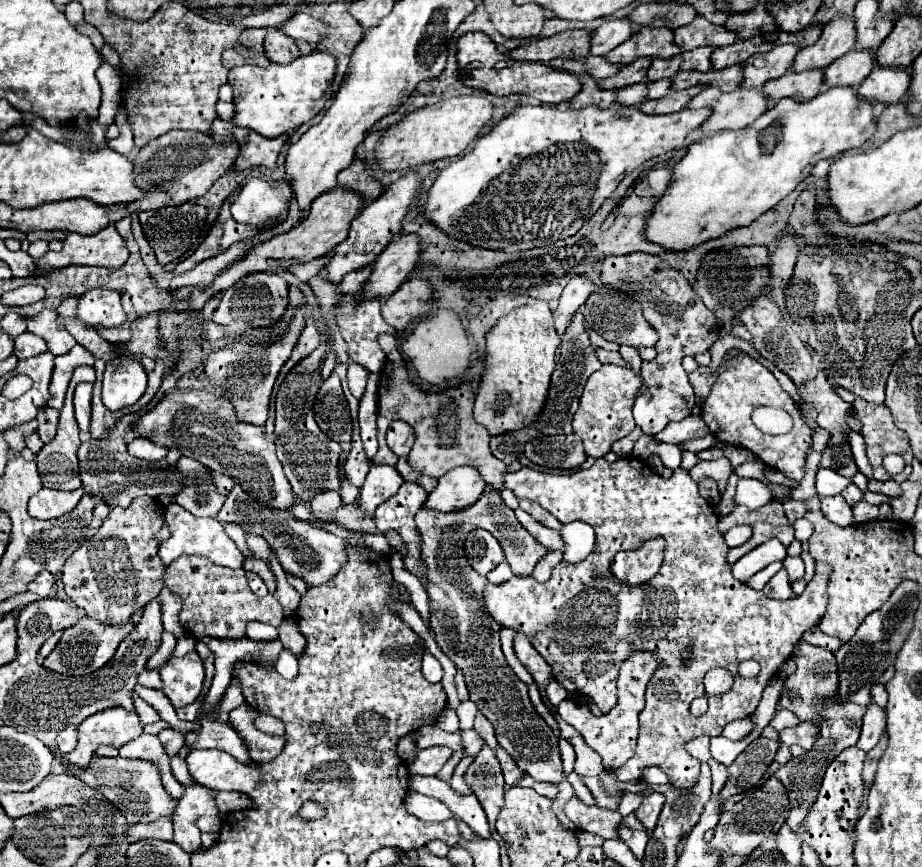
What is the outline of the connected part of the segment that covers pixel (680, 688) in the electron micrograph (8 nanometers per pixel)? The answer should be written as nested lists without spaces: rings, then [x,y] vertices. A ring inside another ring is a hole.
[[[631,457],[619,459],[615,463],[597,459],[589,469],[581,469],[569,475],[551,475],[527,467],[517,473],[505,473],[503,487],[511,489],[517,499],[539,503],[561,523],[589,523],[595,529],[597,541],[593,553],[581,563],[559,563],[547,583],[537,583],[533,577],[513,577],[503,585],[487,585],[485,605],[497,623],[521,631],[531,639],[531,645],[551,665],[553,677],[569,693],[591,697],[603,713],[611,711],[615,705],[615,679],[619,675],[621,663],[633,651],[653,651],[653,655],[663,664],[655,671],[646,688],[645,709],[639,713],[639,745],[629,763],[615,771],[615,775],[619,781],[631,781],[639,779],[645,767],[657,765],[665,771],[671,785],[689,789],[697,783],[699,761],[685,751],[685,743],[699,735],[720,736],[727,723],[735,719],[747,719],[755,713],[763,689],[769,685],[779,667],[789,659],[795,643],[801,641],[801,635],[807,629],[815,627],[823,619],[829,603],[827,584],[832,569],[825,563],[816,563],[815,575],[807,584],[805,593],[795,599],[775,601],[765,597],[763,591],[753,591],[745,583],[733,579],[731,565],[727,563],[729,547],[717,529],[719,517],[715,515],[715,509],[699,495],[697,483],[691,479],[689,471],[679,467],[671,479],[663,479],[643,463],[645,461]],[[653,537],[663,537],[667,543],[661,571],[651,581],[637,587],[615,579],[615,575],[611,575],[611,557],[617,551],[637,549]],[[683,651],[693,651],[693,659],[685,661]],[[747,659],[755,659],[761,665],[761,673],[757,677],[745,679],[737,673],[737,665]],[[713,667],[729,669],[735,677],[735,685],[723,695],[709,697],[707,713],[693,717],[689,713],[689,705],[695,697],[705,695],[703,675]]]

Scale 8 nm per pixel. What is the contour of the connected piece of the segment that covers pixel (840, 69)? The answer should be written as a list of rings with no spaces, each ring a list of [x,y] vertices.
[[[853,49],[825,69],[823,81],[827,87],[859,87],[873,67],[873,53]]]

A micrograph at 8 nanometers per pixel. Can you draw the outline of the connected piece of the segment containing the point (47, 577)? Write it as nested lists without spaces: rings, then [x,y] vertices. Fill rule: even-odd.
[[[41,571],[39,577],[35,577],[33,583],[29,585],[29,591],[39,595],[39,597],[49,597],[49,591],[51,591],[53,583],[55,583],[55,577],[49,571]]]

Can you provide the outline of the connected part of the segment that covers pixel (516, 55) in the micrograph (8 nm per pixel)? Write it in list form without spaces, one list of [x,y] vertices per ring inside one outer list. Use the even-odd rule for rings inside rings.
[[[573,29],[521,45],[513,49],[509,57],[517,61],[547,63],[557,57],[587,57],[589,49],[591,49],[591,35],[583,29]]]

